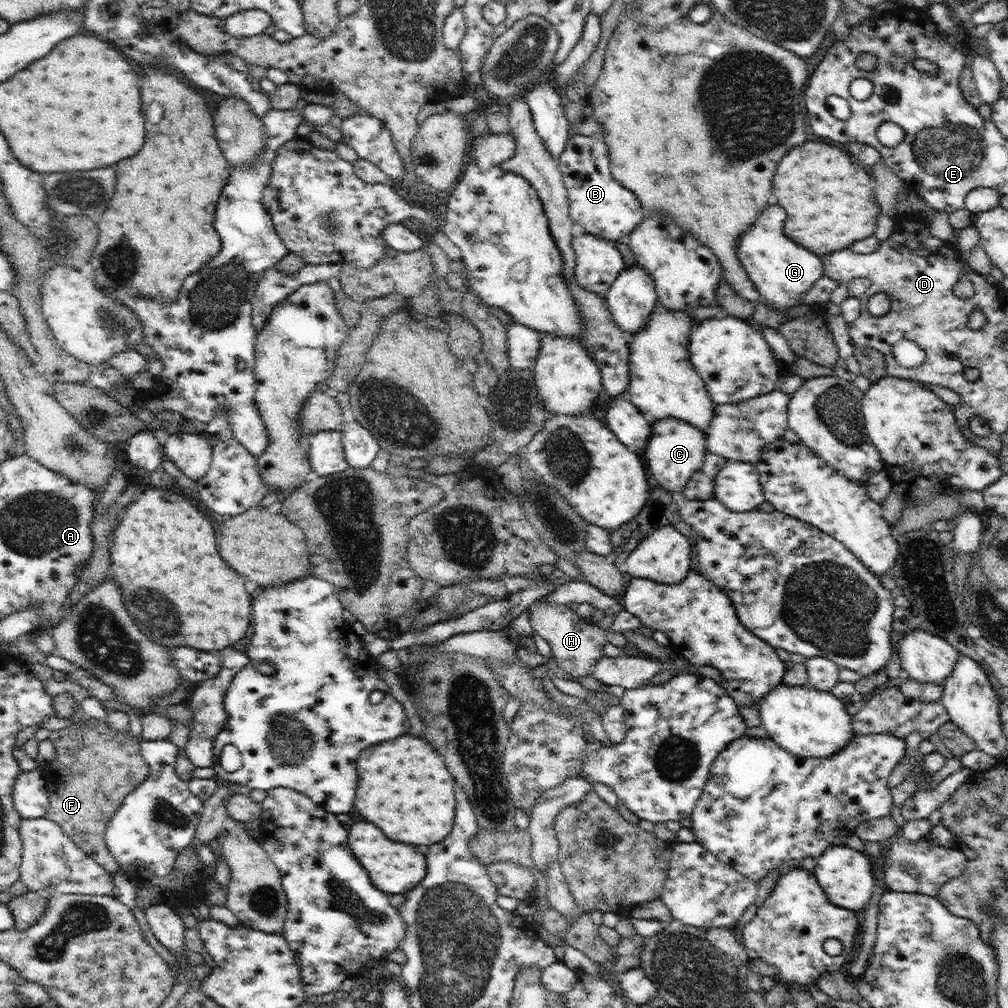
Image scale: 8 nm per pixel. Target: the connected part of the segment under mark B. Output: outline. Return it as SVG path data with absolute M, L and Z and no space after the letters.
M582 134L570 136L562 156L556 162L564 178L564 187L568 191L569 217L573 224L580 224L585 232L612 242L626 241L629 234L643 221L646 212L631 191L612 179L612 171L609 167L610 153L604 138L590 138Z

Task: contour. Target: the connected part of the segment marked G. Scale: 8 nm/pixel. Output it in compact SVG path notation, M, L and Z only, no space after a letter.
M772 204L768 210L760 214L760 218L750 227L750 230L744 232L736 244L736 254L740 258L740 264L752 279L756 290L760 293L761 300L767 302L776 312L787 312L789 308L800 305L805 292L808 292L824 275L821 256L808 252L806 248L790 240L786 234L782 234L782 220L786 220L784 210L778 204Z

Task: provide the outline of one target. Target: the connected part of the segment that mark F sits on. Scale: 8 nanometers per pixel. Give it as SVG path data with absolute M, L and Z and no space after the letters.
M86 719L80 726L54 730L48 739L54 744L56 756L44 764L43 771L49 790L46 818L53 820L88 856L99 862L110 874L118 873L119 864L108 850L105 834L111 818L128 796L150 774L148 763L141 755L141 741L127 732L118 732L98 719Z

